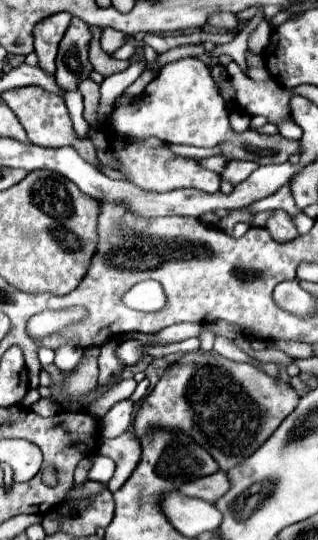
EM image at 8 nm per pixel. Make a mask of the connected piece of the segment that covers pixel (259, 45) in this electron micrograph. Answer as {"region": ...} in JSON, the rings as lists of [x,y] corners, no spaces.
{"region":[[[262,19],[260,25],[258,25],[258,27],[250,33],[250,37],[248,37],[248,49],[250,49],[250,51],[264,51],[264,47],[266,47],[268,41],[270,41],[270,33],[272,33],[272,29],[270,29],[268,21]]]}

